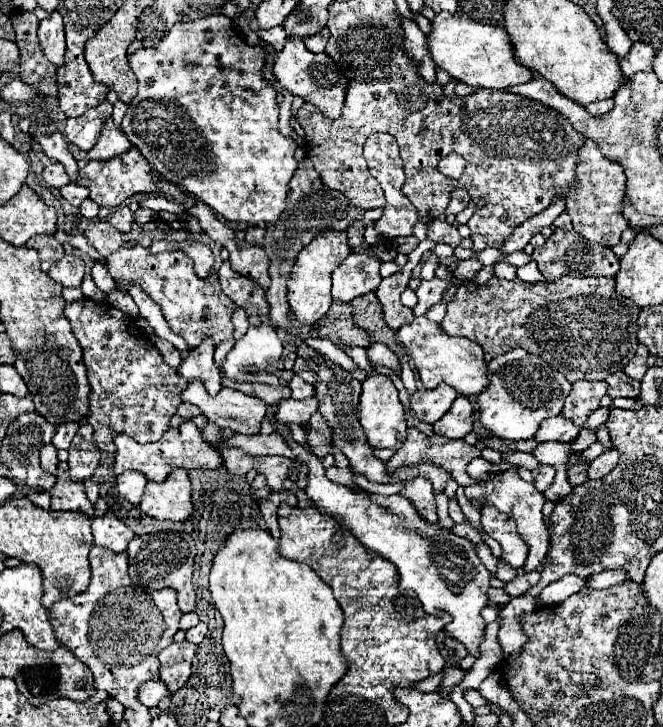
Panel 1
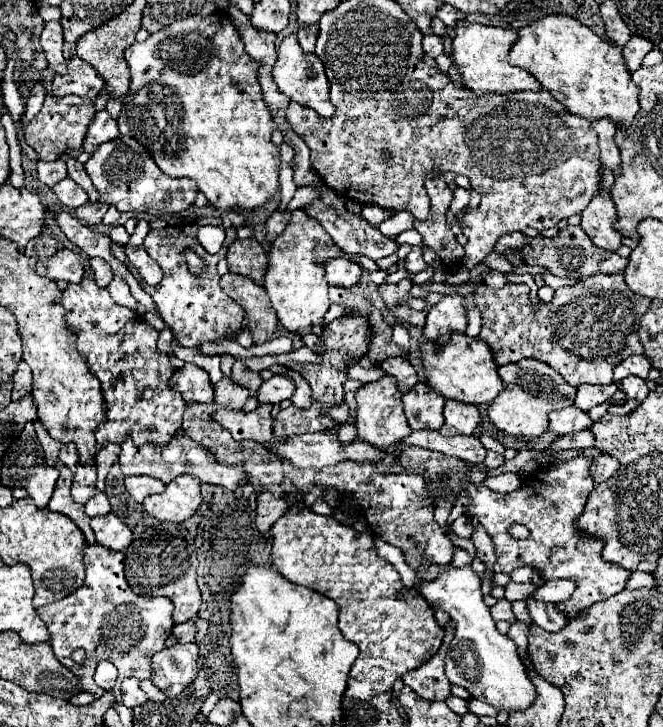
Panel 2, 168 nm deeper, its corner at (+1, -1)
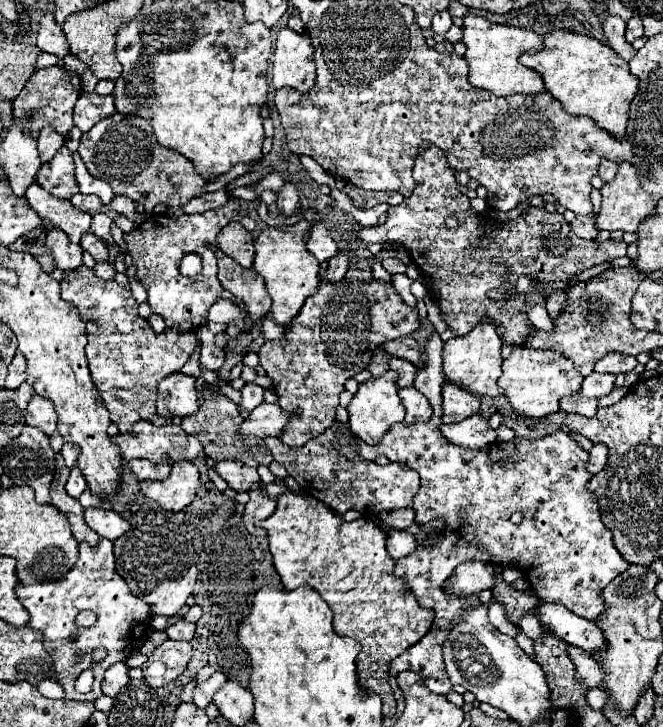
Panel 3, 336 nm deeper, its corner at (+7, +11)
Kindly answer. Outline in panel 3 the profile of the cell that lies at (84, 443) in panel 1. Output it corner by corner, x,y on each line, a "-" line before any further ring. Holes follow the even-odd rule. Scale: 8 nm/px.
73,466
73,468
71,468
69,480
67,480
67,484
65,484
65,490
67,490
67,494
73,496
73,498
79,498
79,496
87,490
87,482
85,482
85,476
81,474
79,466

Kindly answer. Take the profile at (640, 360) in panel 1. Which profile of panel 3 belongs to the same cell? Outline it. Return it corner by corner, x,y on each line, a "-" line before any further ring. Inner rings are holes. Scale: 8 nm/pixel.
609,352
595,364
595,372
607,372
607,374
627,374
637,366
637,360
633,356
623,356
619,352

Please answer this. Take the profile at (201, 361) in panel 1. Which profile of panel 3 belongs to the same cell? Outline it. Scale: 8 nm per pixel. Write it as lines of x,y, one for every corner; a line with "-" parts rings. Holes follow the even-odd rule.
171,374
159,382
159,400
157,400
157,416
191,416
199,408
195,378
185,374

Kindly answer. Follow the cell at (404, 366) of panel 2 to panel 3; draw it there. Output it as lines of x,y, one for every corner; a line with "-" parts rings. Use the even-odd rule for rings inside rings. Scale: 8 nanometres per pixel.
391,358
389,366
391,366
391,370
395,370
399,374
397,381
399,388
409,387
414,384
417,368
411,362
407,362
403,358

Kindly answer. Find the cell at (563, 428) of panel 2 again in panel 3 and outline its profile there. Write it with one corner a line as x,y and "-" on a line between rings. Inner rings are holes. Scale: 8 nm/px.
573,392
571,396
565,396
561,400
561,410
577,412
577,414
583,414
583,416
591,418
591,416
597,414
597,402
599,402
597,398
585,398
579,392

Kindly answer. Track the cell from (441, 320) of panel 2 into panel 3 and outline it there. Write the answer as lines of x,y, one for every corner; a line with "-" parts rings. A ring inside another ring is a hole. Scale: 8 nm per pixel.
433,334
425,344
425,366
423,366
423,370
417,370
417,378
415,378
415,388
429,400
433,408
433,416
429,422
413,424
413,426
393,424
387,430
387,434
383,436
383,440
375,446
363,444
363,440
355,438
349,432
343,432
335,444
345,456
359,454
367,460
375,460
377,456
387,456
389,460
407,464
409,468
417,470
421,474
421,488
413,500
415,522
419,526
423,526
435,518
443,520
443,528
431,530
431,532
419,530
415,534
415,540
419,544
417,556
403,558
395,564
395,576
405,578
407,590
417,598
417,602
421,606
435,610
435,622
423,640
419,640
415,646
411,646
407,652
399,654
391,662
391,674
397,676
403,670
411,670
415,674
421,674
431,692
445,696
453,690
453,684
449,684
449,676
445,672
445,664
443,664
443,656
441,656
443,642
445,642
447,634
451,632
451,628
463,622
463,612
481,604
479,596
469,596
465,602
461,598
449,598
441,590
443,580
451,574
451,570
457,564
467,562
467,560
481,560
481,562
499,564
499,566
513,564
519,570
527,572
525,578
527,578
529,586
535,588
535,596
539,600
563,604
571,612
575,612
583,618
591,618
591,620
605,612
605,602
601,598
603,588
615,576
625,572
629,564
623,560
623,556
615,548
611,530
607,530
605,524
601,522
599,502
597,502
595,494
587,490
587,482
591,480
591,474
585,470
585,462
589,458
589,454
583,448
579,448
577,442
569,434
557,430
555,434
549,434
539,440
525,440
525,438
513,438
509,442
497,440
491,446
485,446
481,450
455,446
441,434
441,430
439,430
439,426
443,424
441,422
441,418
443,418
441,386
445,382
443,368
441,368
441,348
443,348
443,342
441,342
439,334
-
511,512
523,514
523,522
519,526
509,520
-
437,532
439,532
439,540
435,544
427,546
425,540
429,540

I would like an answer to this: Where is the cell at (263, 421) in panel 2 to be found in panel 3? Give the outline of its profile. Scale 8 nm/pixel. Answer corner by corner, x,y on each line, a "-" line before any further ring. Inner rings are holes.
263,402
241,424
241,432
245,436
257,436
257,438
281,436
287,428
287,422
289,422
289,414
279,404

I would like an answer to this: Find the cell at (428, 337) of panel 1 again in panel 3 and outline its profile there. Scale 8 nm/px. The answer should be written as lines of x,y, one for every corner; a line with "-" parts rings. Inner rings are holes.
477,324
475,330
471,330
467,336
451,338
445,342
445,376
449,382
461,386
463,390
469,390
477,396
503,396
503,390
497,386
497,380
501,376
501,340
493,324

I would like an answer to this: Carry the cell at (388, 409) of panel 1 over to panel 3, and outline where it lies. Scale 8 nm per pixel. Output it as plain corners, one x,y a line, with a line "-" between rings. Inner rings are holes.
389,370
381,378
371,378
359,386
357,394
353,396
353,400
347,406
349,426
351,426
353,434
357,438
361,438
365,444
377,444
389,426
403,422
403,418
405,418
405,408
401,404
401,398
397,396
397,384
395,382
397,382
397,374
393,370

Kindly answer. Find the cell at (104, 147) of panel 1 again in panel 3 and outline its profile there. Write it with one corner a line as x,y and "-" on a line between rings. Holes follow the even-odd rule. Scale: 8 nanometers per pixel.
81,92
75,110
73,110
73,120
75,126
79,126
83,132
89,132
99,120
115,114
115,104
113,96
99,96
95,92

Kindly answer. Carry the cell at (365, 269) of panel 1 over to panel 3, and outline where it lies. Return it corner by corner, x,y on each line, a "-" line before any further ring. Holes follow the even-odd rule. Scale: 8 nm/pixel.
313,224
307,230
307,250
319,260
329,260
331,256
337,254
337,244
333,242
333,238
329,236
329,230
323,224

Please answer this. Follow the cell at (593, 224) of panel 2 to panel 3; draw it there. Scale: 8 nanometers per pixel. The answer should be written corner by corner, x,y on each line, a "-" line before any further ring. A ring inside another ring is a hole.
575,216
575,220
569,226
583,240
593,240
599,232
595,228
595,216

